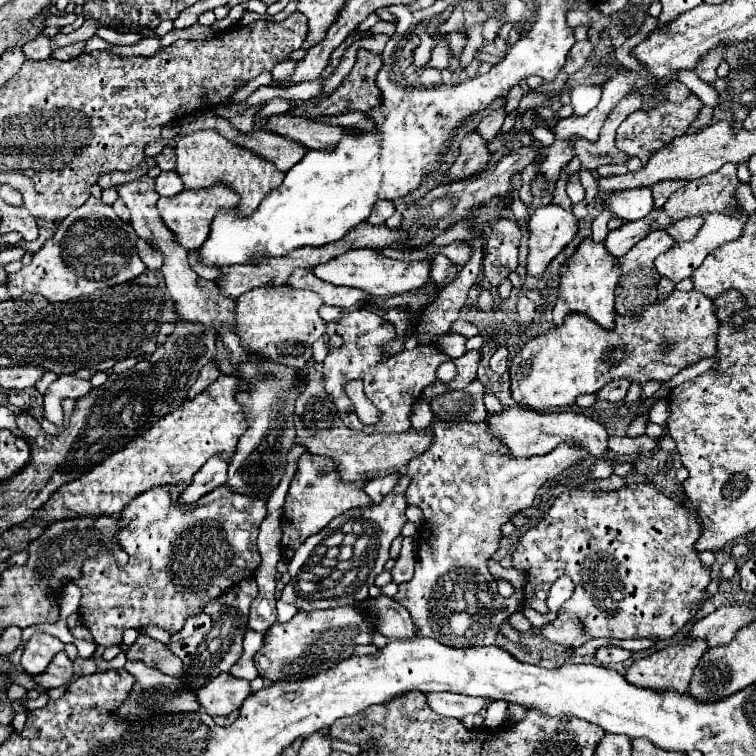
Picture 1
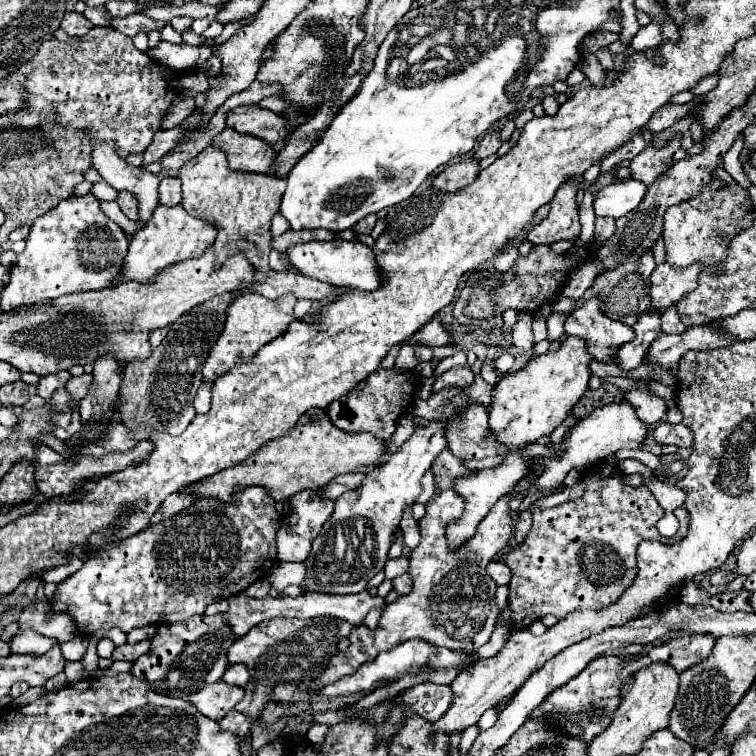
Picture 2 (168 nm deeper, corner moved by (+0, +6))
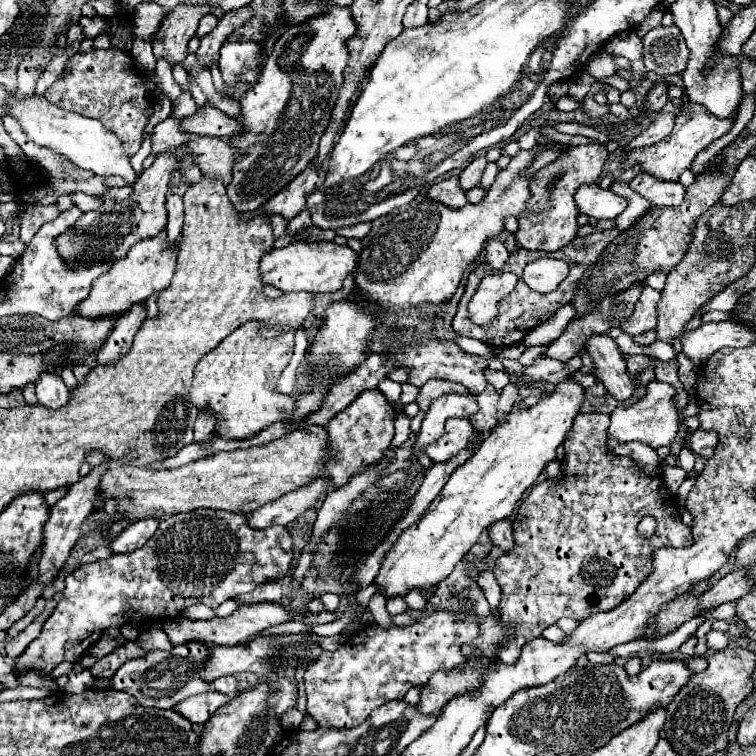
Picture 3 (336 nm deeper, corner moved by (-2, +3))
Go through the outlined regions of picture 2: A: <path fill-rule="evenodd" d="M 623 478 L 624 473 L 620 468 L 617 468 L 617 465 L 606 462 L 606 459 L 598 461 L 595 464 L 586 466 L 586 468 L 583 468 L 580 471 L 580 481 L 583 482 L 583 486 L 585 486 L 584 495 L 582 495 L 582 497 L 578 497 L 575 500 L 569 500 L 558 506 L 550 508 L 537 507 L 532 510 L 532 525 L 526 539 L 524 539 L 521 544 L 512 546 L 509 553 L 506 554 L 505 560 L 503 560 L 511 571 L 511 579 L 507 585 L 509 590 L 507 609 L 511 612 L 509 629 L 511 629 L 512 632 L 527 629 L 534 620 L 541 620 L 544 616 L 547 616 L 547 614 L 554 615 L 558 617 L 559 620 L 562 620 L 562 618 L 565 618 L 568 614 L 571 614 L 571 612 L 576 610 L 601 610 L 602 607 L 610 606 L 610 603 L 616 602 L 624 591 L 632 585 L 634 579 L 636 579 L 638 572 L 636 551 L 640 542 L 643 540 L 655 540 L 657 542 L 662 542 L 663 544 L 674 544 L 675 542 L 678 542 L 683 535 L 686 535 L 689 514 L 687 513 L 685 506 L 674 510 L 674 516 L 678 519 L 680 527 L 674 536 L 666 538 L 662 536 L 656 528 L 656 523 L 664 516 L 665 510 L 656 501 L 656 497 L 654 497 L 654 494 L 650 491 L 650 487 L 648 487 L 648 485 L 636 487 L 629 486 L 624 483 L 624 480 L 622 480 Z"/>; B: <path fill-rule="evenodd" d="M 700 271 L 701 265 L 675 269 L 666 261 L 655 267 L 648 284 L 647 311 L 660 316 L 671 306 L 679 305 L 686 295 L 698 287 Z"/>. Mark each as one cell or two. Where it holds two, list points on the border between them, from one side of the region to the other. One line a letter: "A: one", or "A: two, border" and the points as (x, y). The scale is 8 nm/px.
A: one
B: one

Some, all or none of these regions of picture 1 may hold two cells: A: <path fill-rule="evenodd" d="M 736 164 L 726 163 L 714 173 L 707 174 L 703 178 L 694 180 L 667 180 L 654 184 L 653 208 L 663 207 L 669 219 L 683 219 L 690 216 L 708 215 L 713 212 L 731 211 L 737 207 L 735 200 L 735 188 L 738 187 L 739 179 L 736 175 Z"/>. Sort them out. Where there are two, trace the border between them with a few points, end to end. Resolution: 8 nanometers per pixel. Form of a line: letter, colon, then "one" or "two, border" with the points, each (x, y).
A: two, border (685, 181), (665, 201), (663, 206)

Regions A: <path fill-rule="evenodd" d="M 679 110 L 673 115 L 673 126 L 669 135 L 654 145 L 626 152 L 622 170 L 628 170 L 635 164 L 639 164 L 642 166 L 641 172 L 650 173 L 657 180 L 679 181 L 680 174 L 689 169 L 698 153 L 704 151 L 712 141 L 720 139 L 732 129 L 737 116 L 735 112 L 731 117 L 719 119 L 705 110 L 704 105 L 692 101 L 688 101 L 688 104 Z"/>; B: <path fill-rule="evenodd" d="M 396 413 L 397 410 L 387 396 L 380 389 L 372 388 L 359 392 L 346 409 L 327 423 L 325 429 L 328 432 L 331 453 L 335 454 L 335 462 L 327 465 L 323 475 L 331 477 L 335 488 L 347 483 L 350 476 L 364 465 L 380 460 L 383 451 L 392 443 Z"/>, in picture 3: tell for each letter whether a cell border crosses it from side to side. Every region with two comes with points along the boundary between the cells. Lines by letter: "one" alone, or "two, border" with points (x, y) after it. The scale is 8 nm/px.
A: one
B: one

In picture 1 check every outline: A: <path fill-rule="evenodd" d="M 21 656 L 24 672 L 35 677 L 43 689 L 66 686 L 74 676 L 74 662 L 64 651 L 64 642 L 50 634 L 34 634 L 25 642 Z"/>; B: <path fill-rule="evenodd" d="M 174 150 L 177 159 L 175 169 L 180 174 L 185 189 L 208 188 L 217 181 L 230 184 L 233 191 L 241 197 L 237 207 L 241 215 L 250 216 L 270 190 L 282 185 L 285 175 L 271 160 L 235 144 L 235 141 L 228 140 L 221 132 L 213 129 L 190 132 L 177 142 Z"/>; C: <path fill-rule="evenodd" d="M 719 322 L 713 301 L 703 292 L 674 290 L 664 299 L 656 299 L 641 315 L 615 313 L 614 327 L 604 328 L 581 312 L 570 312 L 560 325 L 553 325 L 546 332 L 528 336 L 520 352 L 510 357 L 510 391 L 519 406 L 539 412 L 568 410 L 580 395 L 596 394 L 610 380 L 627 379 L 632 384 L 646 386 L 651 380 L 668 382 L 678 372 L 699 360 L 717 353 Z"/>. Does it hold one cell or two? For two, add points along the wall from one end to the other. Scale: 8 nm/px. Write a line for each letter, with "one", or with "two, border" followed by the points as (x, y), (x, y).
A: two, border (63, 650), (52, 659), (40, 674), (34, 676)
B: one
C: one

